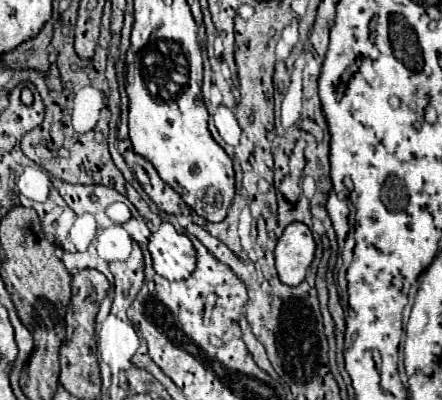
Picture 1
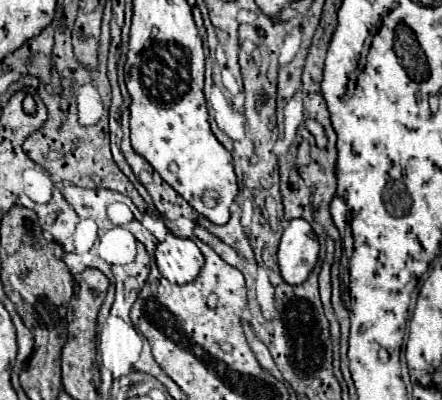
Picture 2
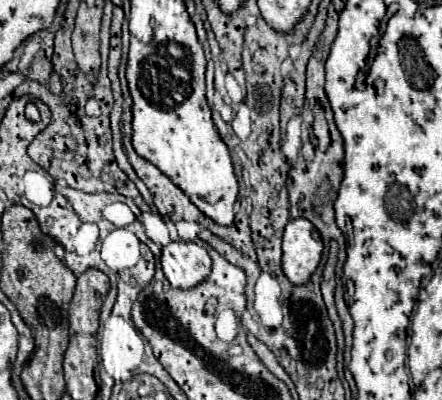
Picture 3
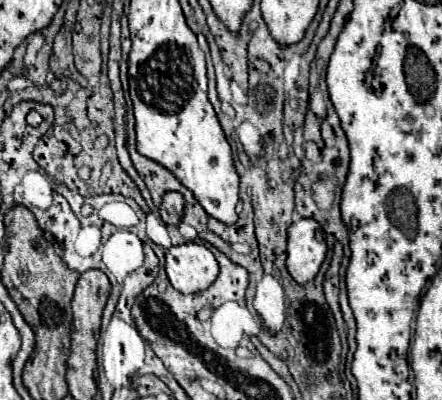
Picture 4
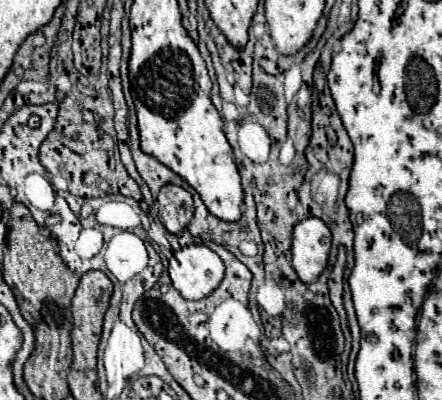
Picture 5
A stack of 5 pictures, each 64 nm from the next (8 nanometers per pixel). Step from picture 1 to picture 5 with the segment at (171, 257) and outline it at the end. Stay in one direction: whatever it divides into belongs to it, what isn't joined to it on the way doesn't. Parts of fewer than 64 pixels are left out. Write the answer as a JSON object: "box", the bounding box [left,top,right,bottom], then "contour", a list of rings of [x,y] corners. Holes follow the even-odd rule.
{"box":[168,244,224,300],"contour":[[[190,244],[174,254],[168,272],[174,288],[186,300],[202,300],[220,286],[224,278],[224,262],[210,248]]]}

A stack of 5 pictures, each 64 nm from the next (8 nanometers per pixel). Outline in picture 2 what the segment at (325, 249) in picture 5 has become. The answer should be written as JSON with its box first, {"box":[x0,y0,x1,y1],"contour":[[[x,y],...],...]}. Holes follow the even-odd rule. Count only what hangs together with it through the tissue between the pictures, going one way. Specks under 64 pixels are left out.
{"box":[278,220,320,284],"contour":[[[290,220],[284,228],[278,264],[280,274],[288,284],[302,284],[316,266],[320,252],[318,238],[306,220]]]}

